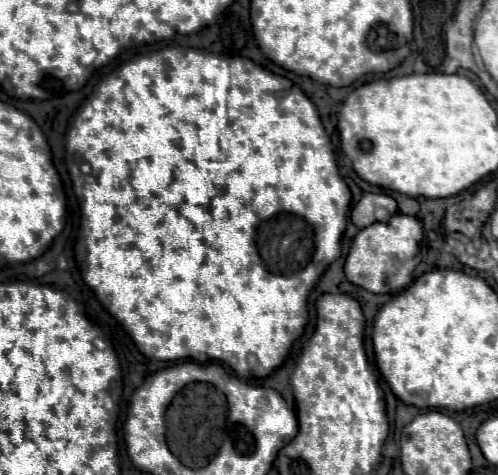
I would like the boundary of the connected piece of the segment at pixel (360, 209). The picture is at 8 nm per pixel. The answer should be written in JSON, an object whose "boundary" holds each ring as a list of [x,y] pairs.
{"boundary":[[[363,194],[351,210],[351,222],[357,228],[365,228],[377,220],[387,220],[397,212],[397,202],[389,194]]]}

